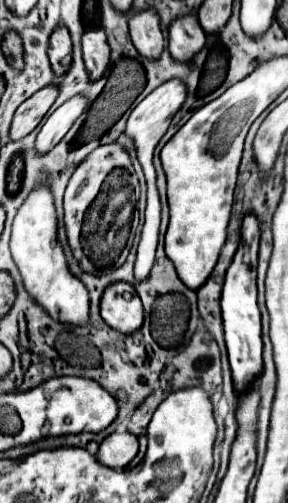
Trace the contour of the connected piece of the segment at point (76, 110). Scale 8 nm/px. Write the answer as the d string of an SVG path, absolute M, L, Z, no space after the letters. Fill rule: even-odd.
M84 94L72 96L70 100L66 100L60 108L56 108L44 122L38 138L36 138L36 150L38 152L48 152L52 150L70 130L70 126L76 122L76 118L86 112L90 106L88 98Z

